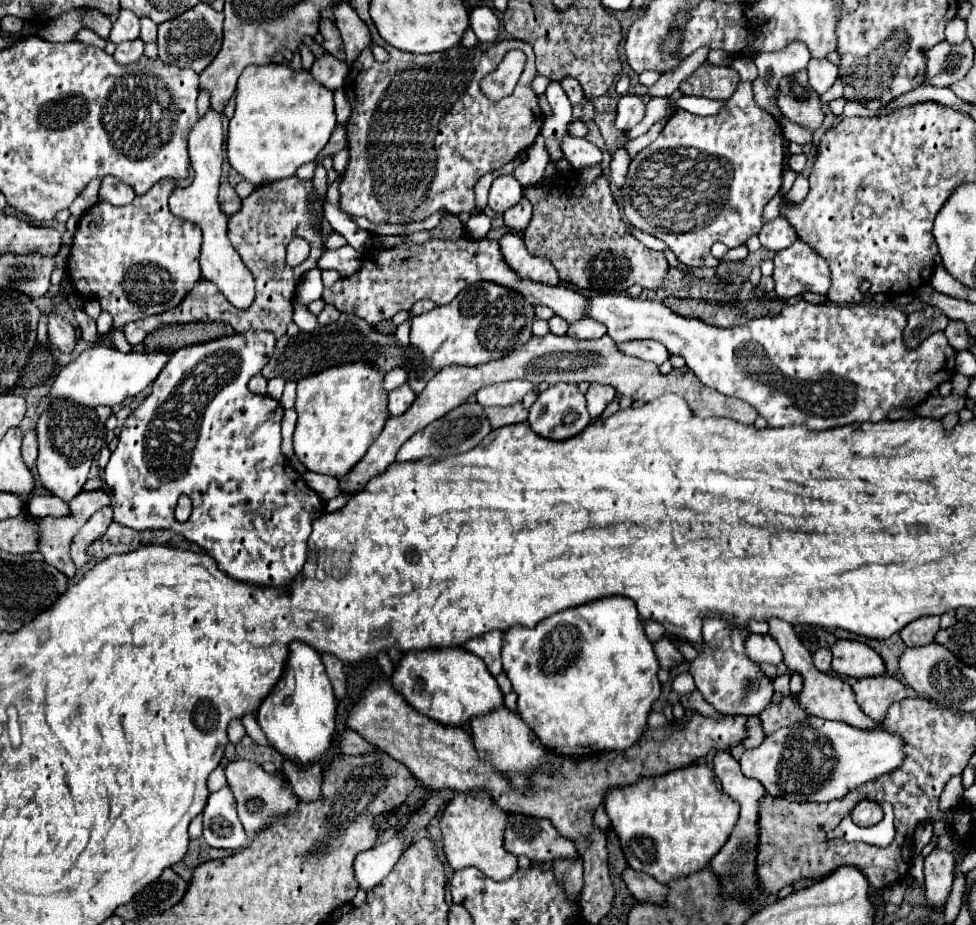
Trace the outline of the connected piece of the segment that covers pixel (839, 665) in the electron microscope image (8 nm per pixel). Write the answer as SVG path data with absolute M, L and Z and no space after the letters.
M838 640L832 646L832 670L842 678L870 678L886 674L886 664L870 646L850 640Z

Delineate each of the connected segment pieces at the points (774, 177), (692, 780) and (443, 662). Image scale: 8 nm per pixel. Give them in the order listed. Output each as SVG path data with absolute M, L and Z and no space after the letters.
M740 82L736 92L732 94L732 98L728 100L726 108L720 114L700 118L700 116L694 116L694 114L690 114L686 110L676 110L670 116L670 120L666 122L666 126L660 132L660 136L648 148L644 148L642 152L638 152L634 156L634 160L630 162L630 168L628 168L628 186L620 188L622 214L624 214L628 224L632 224L632 226L640 228L642 232L648 232L648 234L656 236L658 240L662 240L678 256L678 260L684 266L714 266L716 268L720 262L710 254L710 246L714 242L724 242L728 248L734 248L734 246L746 244L746 240L750 236L756 236L760 232L760 228L764 226L764 218L762 218L764 206L780 190L782 176L784 176L784 136L782 136L782 126L770 114L766 114L764 110L760 110L756 106L754 96L752 96L752 82Z
M700 764L608 790L604 806L630 868L650 874L660 884L668 884L672 878L680 878L680 874L708 868L708 862L728 842L740 810L722 792L712 768Z
M462 648L422 650L402 656L392 676L394 688L420 714L444 726L466 726L472 718L504 708L504 694L486 664Z

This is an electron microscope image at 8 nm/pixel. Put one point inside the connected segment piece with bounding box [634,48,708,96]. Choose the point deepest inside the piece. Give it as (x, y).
(669, 82)

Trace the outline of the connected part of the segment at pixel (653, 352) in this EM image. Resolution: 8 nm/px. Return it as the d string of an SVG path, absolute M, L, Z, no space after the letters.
M634 340L634 342L624 342L624 344L618 344L618 348L624 352L624 354L630 354L630 356L636 356L636 358L642 358L642 360L648 360L648 362L654 362L654 364L664 364L666 360L670 360L670 354L668 350L656 342L656 340Z

